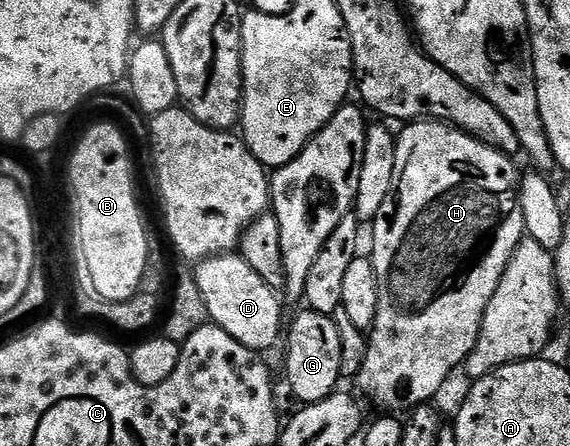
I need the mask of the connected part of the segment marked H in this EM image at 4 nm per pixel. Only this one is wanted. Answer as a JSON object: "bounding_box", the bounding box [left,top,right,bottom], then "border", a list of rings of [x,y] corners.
{"bounding_box":[356,120,526,412],"border":[[[419,120],[417,122],[411,122],[409,124],[403,125],[401,127],[401,132],[397,135],[397,146],[395,148],[395,174],[392,176],[392,188],[388,192],[388,196],[384,199],[384,204],[381,205],[379,214],[372,221],[372,228],[374,228],[374,254],[372,253],[372,261],[374,264],[374,275],[376,276],[376,284],[378,285],[378,299],[376,300],[376,320],[373,326],[370,327],[368,331],[368,337],[366,339],[366,355],[364,356],[364,364],[360,368],[356,379],[356,385],[358,385],[357,393],[361,395],[363,399],[371,398],[376,405],[379,406],[379,411],[382,412],[394,412],[394,410],[399,406],[403,412],[409,412],[423,404],[429,403],[430,398],[434,398],[438,394],[438,389],[445,384],[450,378],[450,373],[454,369],[461,367],[465,363],[466,358],[474,350],[474,346],[478,342],[478,333],[482,327],[482,321],[484,320],[484,312],[488,308],[488,304],[492,300],[492,296],[496,292],[496,288],[500,284],[500,280],[504,276],[504,272],[508,268],[510,263],[510,258],[516,252],[516,248],[521,244],[524,235],[526,234],[526,225],[524,224],[524,216],[522,215],[522,209],[518,203],[518,191],[512,188],[512,183],[515,181],[514,170],[510,167],[510,162],[512,162],[511,155],[501,154],[496,148],[492,148],[488,144],[484,144],[480,139],[472,137],[470,134],[465,134],[463,130],[459,130],[457,126],[450,125],[449,122],[436,122],[433,120]]]}

